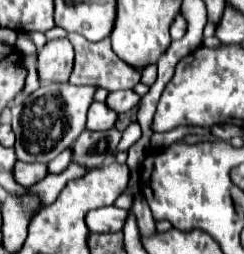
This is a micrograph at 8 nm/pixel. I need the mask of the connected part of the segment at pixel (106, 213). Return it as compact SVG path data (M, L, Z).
M115 205L95 209L95 211L91 211L91 215L87 215L87 225L89 225L91 233L121 231L125 227L125 221L127 221L127 211L119 209Z

